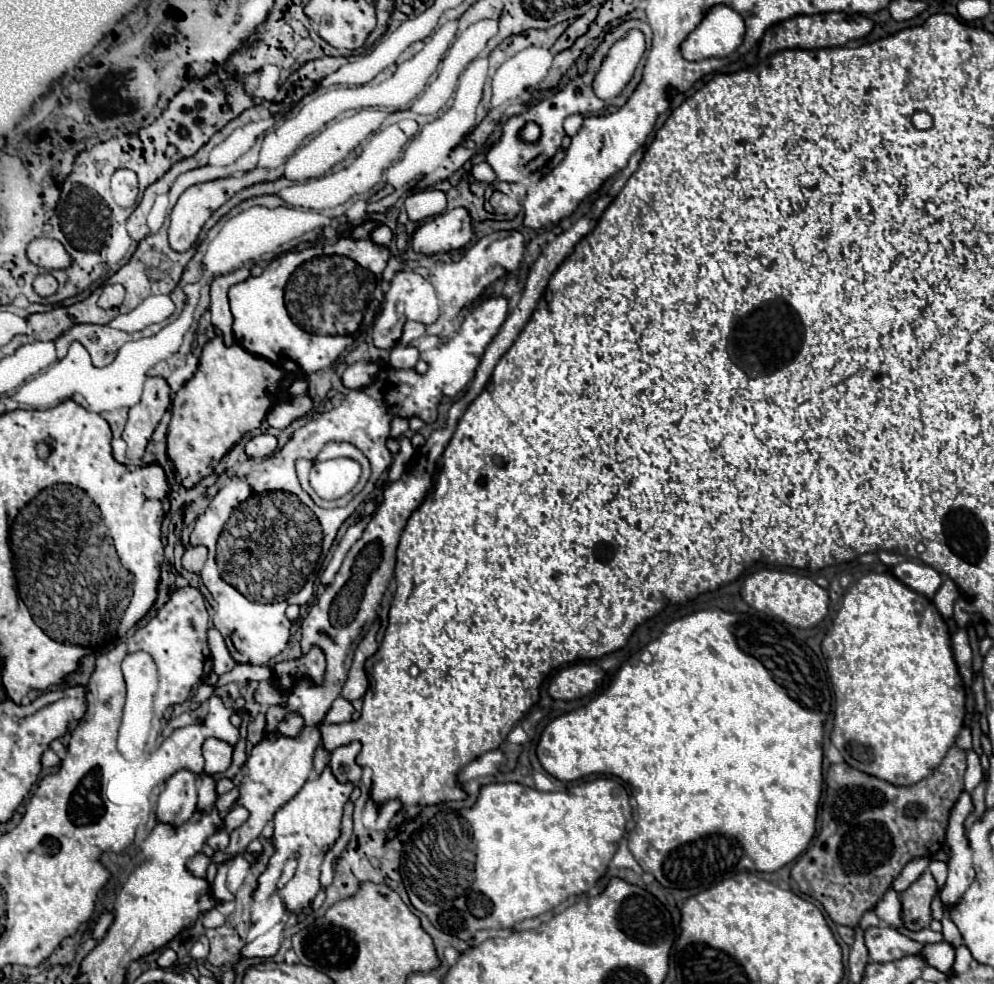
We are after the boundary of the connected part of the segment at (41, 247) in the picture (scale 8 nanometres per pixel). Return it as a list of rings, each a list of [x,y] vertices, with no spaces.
[[[34,239],[28,245],[28,259],[46,269],[64,269],[70,265],[70,255],[56,239]]]

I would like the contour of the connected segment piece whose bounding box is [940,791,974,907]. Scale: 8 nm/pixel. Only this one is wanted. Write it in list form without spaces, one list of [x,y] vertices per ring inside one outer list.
[[[964,791],[956,801],[954,809],[950,811],[950,823],[946,829],[946,847],[950,849],[950,861],[948,861],[948,881],[940,893],[940,897],[946,897],[944,901],[946,907],[954,905],[958,897],[962,897],[962,893],[974,881],[972,849],[964,827],[964,821],[972,811],[974,811],[972,795]]]

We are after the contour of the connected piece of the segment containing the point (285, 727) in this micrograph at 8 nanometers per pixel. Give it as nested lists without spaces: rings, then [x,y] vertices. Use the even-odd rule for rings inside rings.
[[[290,711],[290,713],[286,713],[286,717],[278,723],[278,733],[280,733],[282,737],[288,737],[288,739],[298,739],[300,733],[302,733],[302,729],[304,729],[304,725],[306,725],[306,723],[304,723],[302,715]]]

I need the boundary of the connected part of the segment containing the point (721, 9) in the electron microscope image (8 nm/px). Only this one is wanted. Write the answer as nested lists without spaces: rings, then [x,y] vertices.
[[[728,5],[710,7],[700,25],[682,41],[680,51],[688,61],[726,57],[742,43],[742,15]]]

